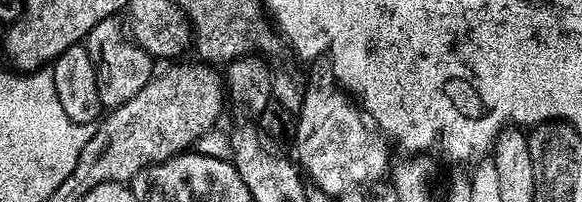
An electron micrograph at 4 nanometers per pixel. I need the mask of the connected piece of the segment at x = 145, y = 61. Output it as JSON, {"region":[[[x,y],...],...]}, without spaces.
{"region":[[[117,17],[100,20],[86,33],[84,45],[88,56],[94,65],[96,80],[98,81],[98,91],[103,107],[113,108],[131,100],[146,84],[150,82],[155,73],[155,59],[150,57],[149,52],[140,48],[129,37],[127,31],[118,23]]]}

